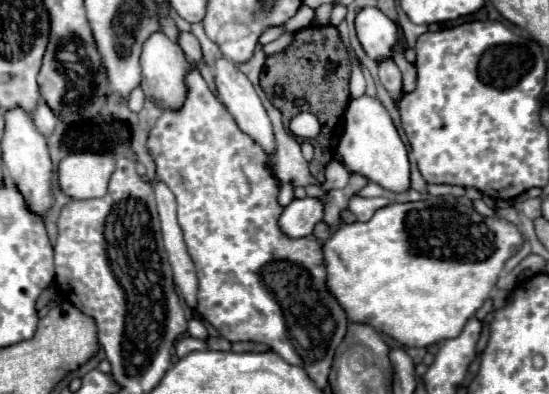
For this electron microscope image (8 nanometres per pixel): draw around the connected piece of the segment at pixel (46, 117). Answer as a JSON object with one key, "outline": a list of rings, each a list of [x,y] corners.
{"outline":[[[42,98],[38,100],[36,110],[32,112],[32,118],[34,118],[38,130],[40,130],[44,136],[48,136],[48,134],[54,130],[56,122],[58,122],[58,114],[56,114],[56,112],[54,112]]]}

